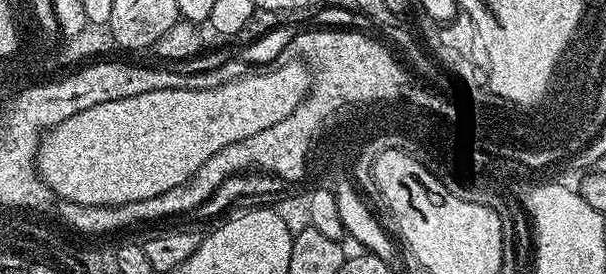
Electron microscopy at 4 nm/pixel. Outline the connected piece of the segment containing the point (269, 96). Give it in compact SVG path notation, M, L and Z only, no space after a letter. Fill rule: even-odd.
M291 58L288 64L282 64L268 67L266 70L252 71L252 76L239 74L234 78L224 79L221 82L224 84L219 84L216 88L186 86L177 89L155 89L136 97L121 98L120 101L102 102L101 105L89 106L89 110L81 110L62 120L40 139L37 149L37 171L42 176L44 184L52 188L62 199L75 204L83 204L85 207L117 209L123 204L137 203L165 194L167 190L173 189L173 186L181 186L181 182L189 179L201 166L201 162L205 162L205 158L217 154L217 150L225 150L225 146L233 146L233 142L241 142L241 138L249 138L249 134L261 134L261 130L269 130L269 126L281 122L281 118L289 118L289 114L293 114L293 110L297 110L297 106L307 96L307 91L311 89L312 69L295 58Z

